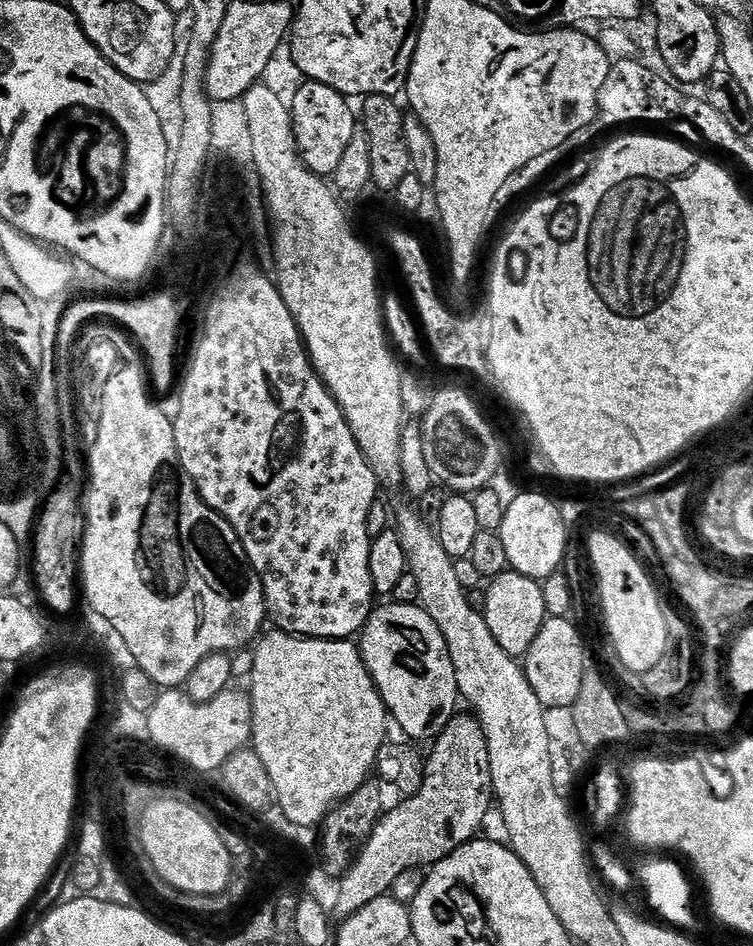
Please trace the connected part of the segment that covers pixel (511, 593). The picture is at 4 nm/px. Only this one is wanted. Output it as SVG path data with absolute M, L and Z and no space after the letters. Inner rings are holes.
M509 570L495 577L489 584L492 585L484 596L484 604L482 603L486 626L490 626L494 642L498 642L506 654L522 658L530 650L534 638L538 638L538 630L542 630L545 620L549 619L541 581L531 580L521 572Z

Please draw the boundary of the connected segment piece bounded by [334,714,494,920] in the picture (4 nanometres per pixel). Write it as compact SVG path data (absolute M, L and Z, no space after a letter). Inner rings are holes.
M467 714L468 716L458 716L451 720L451 718L443 725L444 730L435 737L435 744L432 748L432 752L430 756L427 755L425 764L424 764L424 778L423 782L420 786L420 790L414 795L409 798L403 799L399 801L400 804L394 807L392 810L387 809L382 816L380 817L378 823L376 824L375 828L373 829L372 833L366 838L363 846L359 849L357 856L354 858L352 865L350 865L349 869L347 869L346 873L341 876L339 879L338 892L336 894L336 902L334 904L335 910L338 912L339 919L346 919L350 917L350 915L357 913L358 910L362 908L362 906L369 905L370 902L374 902L374 900L380 896L387 895L391 889L392 884L400 874L404 871L408 871L410 869L421 869L421 868L430 868L432 865L436 864L440 860L444 860L445 857L451 856L453 850L458 849L463 844L467 844L469 841L475 839L479 832L478 830L481 828L482 824L486 820L486 816L491 810L494 804L494 797L493 797L493 782L491 778L490 772L490 762L489 762L489 746L486 742L484 728L481 727L478 720L473 715Z

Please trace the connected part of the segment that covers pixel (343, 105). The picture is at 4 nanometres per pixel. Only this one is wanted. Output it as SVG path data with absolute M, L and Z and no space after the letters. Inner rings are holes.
M311 82L304 85L290 96L290 111L292 113L292 133L296 139L296 153L301 162L315 176L330 178L334 170L338 170L338 161L346 146L350 146L350 138L358 130L358 116L352 113L349 97L343 96L330 86L322 86Z

